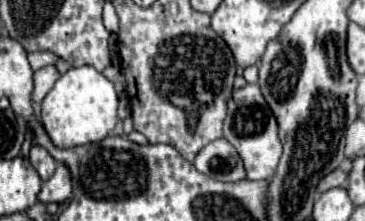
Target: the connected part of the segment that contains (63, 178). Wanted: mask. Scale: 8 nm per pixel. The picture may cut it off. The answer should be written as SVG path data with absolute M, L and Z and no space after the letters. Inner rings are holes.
M59 164L55 174L41 186L39 202L43 202L43 204L49 204L49 202L63 204L69 196L71 196L71 176L69 176L67 166Z

